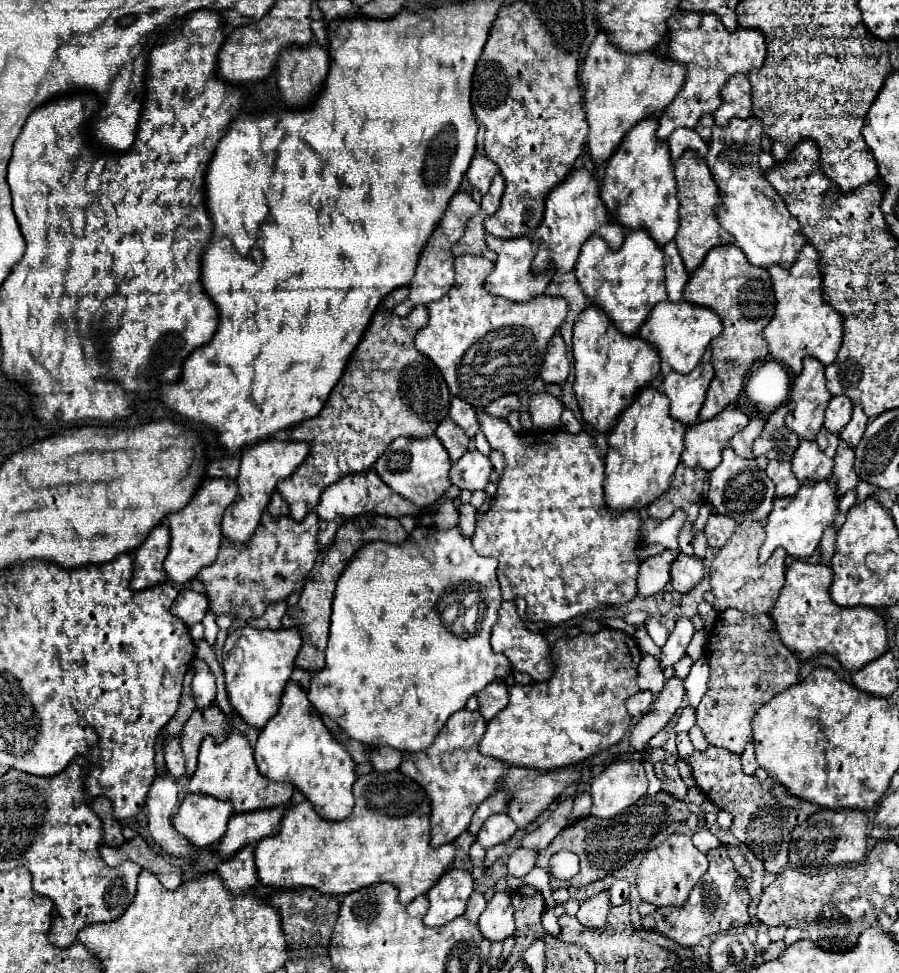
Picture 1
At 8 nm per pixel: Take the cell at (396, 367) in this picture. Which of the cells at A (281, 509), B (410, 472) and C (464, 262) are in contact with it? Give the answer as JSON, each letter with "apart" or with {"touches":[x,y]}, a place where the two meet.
{"A":{"touches":[284,499]},"B":{"touches":[397,437]},"C":{"touches":[428,357]}}

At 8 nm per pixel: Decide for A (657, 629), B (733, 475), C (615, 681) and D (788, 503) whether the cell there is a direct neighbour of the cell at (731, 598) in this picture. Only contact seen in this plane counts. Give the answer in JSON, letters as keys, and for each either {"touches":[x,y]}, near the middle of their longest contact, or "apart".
{"A":"apart","B":{"touches":[751,520]},"C":"apart","D":{"touches":[774,550]}}

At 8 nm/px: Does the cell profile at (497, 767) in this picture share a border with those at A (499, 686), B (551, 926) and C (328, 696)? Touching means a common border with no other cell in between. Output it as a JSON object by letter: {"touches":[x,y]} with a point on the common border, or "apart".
{"A":{"touches":[481,716]},"B":"apart","C":{"touches":[436,734]}}

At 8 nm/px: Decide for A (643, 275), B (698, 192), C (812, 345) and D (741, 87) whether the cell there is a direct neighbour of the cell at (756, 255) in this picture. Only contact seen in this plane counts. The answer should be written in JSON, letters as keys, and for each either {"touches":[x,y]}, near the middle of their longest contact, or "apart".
{"A":"apart","B":{"touches":[720,199]},"C":{"touches":[792,264]},"D":{"touches":[731,119]}}

